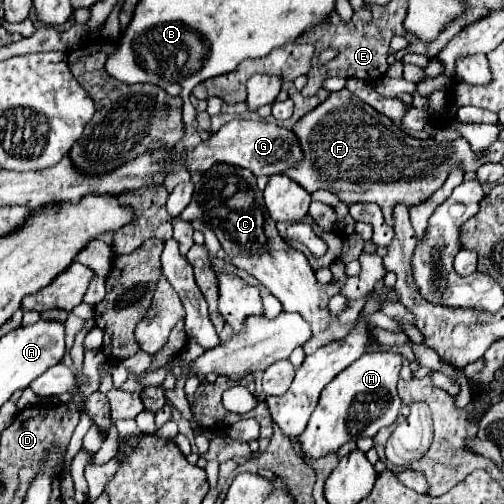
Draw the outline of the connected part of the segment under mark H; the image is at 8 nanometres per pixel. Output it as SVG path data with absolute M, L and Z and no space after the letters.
M372 352L360 356L354 364L350 364L342 374L338 374L326 390L322 390L322 398L310 416L306 430L298 436L300 452L306 458L322 458L330 452L338 452L338 448L350 440L358 438L374 438L376 432L384 426L396 422L402 400L396 392L398 372L400 372L402 356L392 352Z

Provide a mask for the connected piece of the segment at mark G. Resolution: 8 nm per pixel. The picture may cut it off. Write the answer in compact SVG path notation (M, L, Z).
M232 120L224 124L210 140L200 142L196 148L186 150L182 154L186 162L186 170L192 174L194 182L202 178L214 164L230 164L238 168L248 168L256 176L272 176L284 172L288 166L302 160L302 150L298 146L298 138L294 138L292 130L280 128L270 122L254 122L254 120Z

